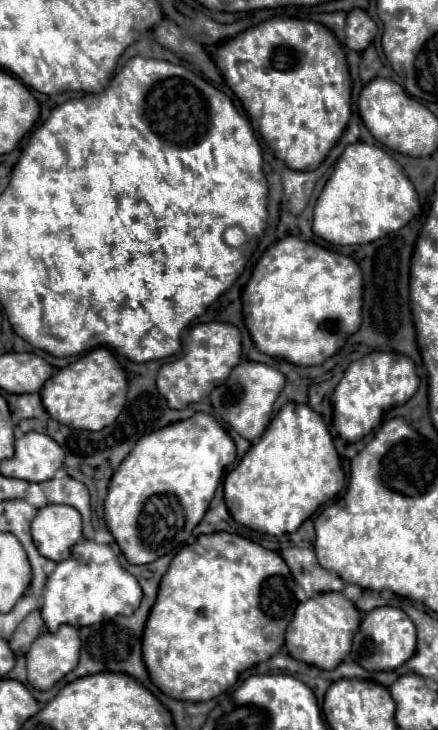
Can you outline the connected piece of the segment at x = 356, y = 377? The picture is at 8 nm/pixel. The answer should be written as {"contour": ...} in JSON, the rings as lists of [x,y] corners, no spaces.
{"contour":[[[372,352],[356,362],[352,362],[338,382],[332,394],[334,406],[334,428],[338,436],[346,442],[358,442],[374,428],[382,424],[382,418],[388,410],[408,402],[418,390],[418,376],[414,362],[404,354],[396,352]]]}

